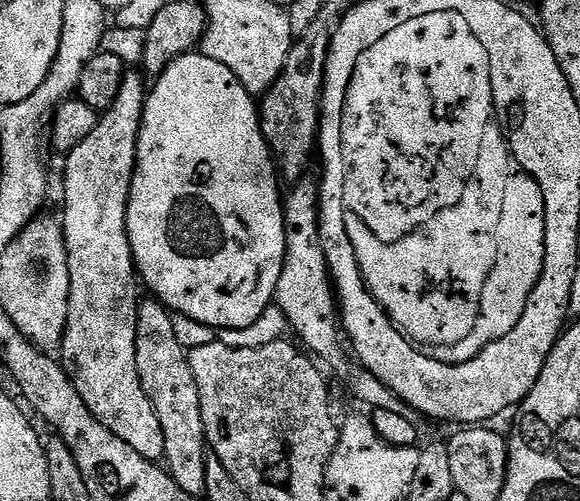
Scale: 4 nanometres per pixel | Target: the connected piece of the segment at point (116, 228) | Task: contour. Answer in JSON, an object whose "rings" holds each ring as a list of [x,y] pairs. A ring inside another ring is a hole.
{"rings":[[[127,73],[124,84],[120,86],[120,96],[116,96],[116,104],[101,111],[96,128],[92,128],[92,136],[80,140],[80,144],[76,144],[76,148],[65,155],[66,183],[62,190],[66,193],[66,207],[60,213],[60,221],[68,252],[70,299],[68,324],[60,347],[60,361],[76,392],[80,392],[80,400],[84,400],[88,412],[92,412],[92,416],[96,416],[96,420],[100,420],[104,428],[120,436],[120,440],[124,440],[128,448],[136,448],[136,452],[140,452],[140,456],[144,456],[149,462],[158,462],[166,457],[164,432],[160,428],[160,419],[156,417],[156,408],[152,408],[152,400],[144,396],[140,372],[136,372],[140,282],[136,277],[134,253],[126,227],[130,185],[134,179],[138,151],[138,133],[142,127],[142,108],[146,104],[148,93],[147,83],[142,83],[143,75],[138,74]]]}

